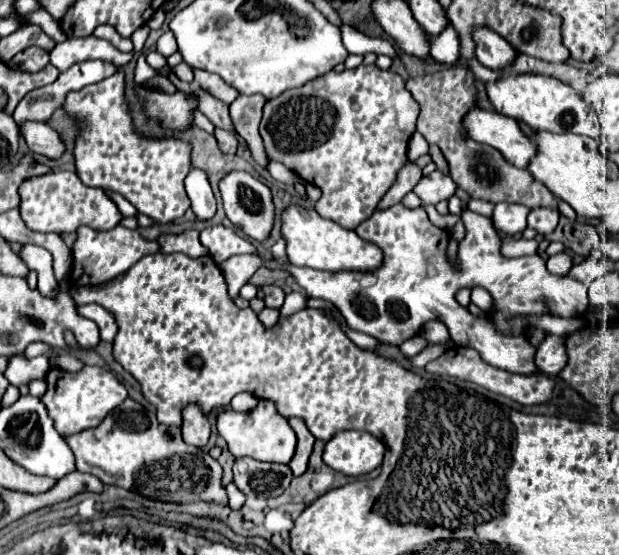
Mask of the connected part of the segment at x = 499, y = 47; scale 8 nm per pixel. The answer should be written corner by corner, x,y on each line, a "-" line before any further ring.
476,29
474,37
476,37
476,57
488,69
494,71
504,69
512,65
512,61
518,55
512,49
512,45
508,45
508,41
504,41
498,33
492,33
490,29

